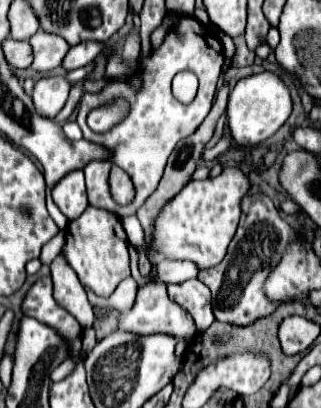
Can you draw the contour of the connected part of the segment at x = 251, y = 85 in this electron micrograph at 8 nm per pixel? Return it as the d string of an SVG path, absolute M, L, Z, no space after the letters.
M259 72L247 78L241 78L229 92L227 102L227 126L231 138L239 146L255 146L273 136L291 114L291 96L289 88L271 72Z

